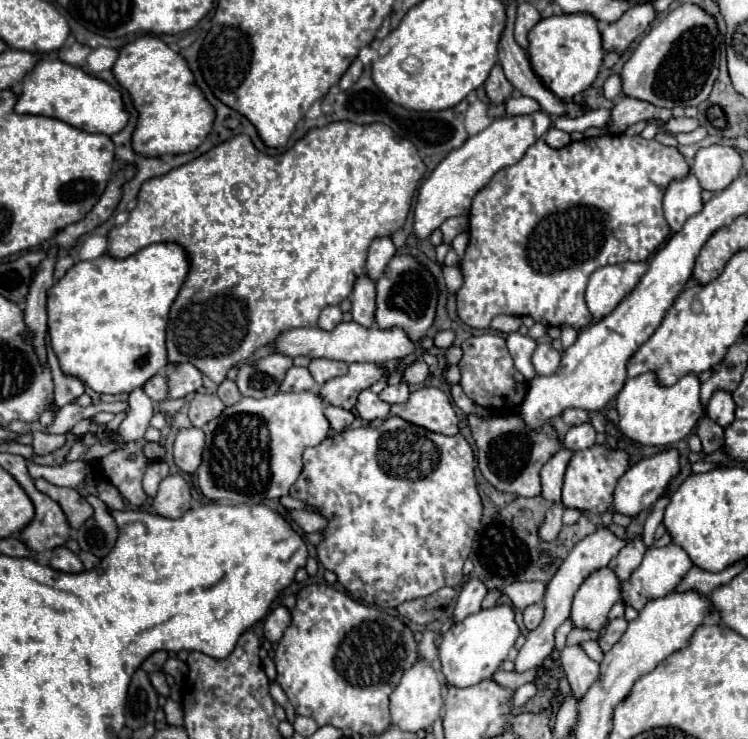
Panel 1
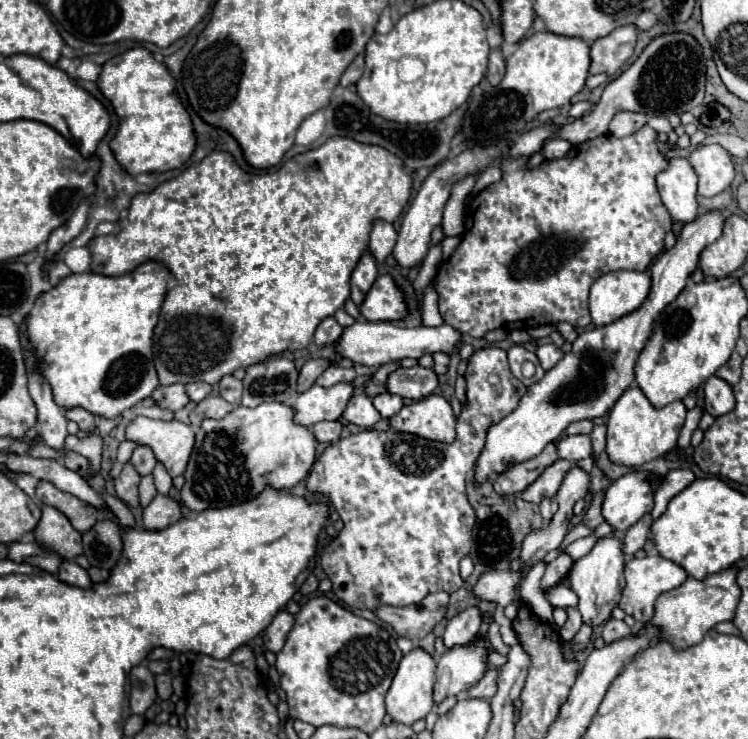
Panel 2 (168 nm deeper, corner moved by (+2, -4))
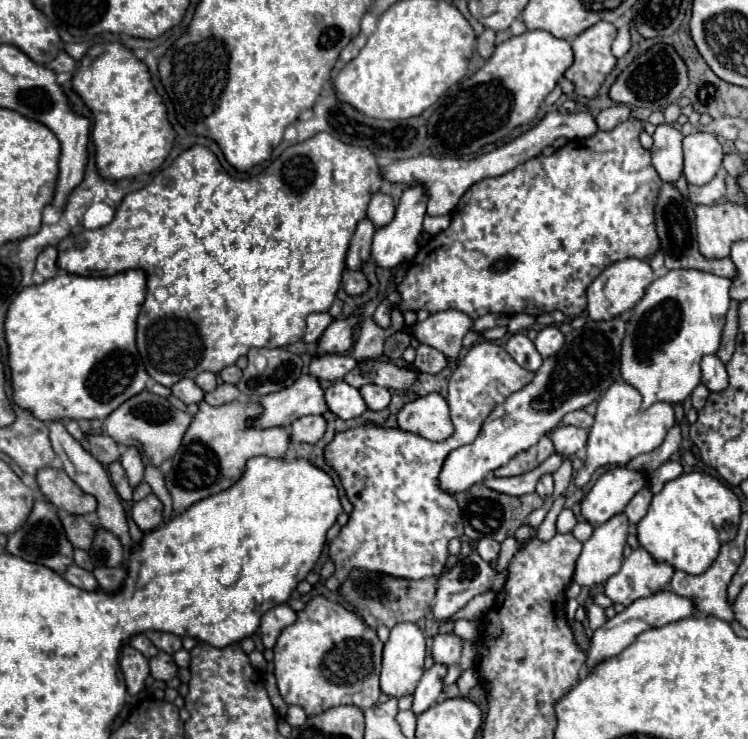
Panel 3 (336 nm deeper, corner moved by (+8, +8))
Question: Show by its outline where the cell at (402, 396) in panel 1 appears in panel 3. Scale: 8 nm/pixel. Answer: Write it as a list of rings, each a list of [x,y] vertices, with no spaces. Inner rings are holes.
[[[376,384],[362,386],[360,394],[364,396],[364,402],[370,410],[384,410],[390,404],[390,398],[392,398],[388,388],[382,388],[382,386],[376,386]]]

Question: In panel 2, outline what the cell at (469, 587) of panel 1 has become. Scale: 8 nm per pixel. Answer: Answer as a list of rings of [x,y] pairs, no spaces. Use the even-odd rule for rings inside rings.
[[[466,608],[458,616],[454,616],[444,632],[444,646],[450,650],[454,646],[468,646],[474,642],[480,628],[480,610]]]

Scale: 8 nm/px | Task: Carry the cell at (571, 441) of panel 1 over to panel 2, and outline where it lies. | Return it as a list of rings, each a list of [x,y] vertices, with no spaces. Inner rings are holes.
[[[564,436],[560,442],[556,442],[558,446],[558,456],[562,460],[568,460],[572,464],[576,464],[582,458],[590,458],[592,456],[592,442],[590,436]]]

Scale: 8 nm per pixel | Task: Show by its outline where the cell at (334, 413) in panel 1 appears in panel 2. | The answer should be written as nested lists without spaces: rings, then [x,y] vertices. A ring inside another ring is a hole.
[[[318,422],[310,426],[312,434],[316,436],[318,442],[336,442],[342,434],[342,424],[340,422]]]

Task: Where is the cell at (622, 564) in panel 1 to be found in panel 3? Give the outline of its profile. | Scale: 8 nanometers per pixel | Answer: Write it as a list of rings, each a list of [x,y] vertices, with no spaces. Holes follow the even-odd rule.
[[[642,488],[642,490],[630,500],[630,504],[626,506],[624,514],[628,516],[628,520],[630,520],[632,526],[638,524],[638,522],[646,516],[648,506],[650,506],[650,500],[652,500],[652,492],[650,492],[648,488]]]

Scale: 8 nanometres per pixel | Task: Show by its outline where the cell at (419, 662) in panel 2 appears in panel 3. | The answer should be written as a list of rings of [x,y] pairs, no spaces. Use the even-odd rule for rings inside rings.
[[[400,622],[390,630],[390,640],[384,644],[384,660],[382,660],[382,674],[380,674],[380,688],[390,698],[402,698],[416,690],[416,684],[424,672],[424,658],[426,658],[426,636],[424,632],[412,622]]]

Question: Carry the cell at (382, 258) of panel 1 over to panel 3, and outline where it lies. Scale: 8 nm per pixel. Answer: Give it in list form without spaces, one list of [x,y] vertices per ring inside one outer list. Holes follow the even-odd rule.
[[[374,194],[370,204],[368,204],[368,220],[372,220],[372,224],[376,228],[382,228],[386,224],[390,224],[390,220],[394,218],[394,204],[392,198],[388,194]]]

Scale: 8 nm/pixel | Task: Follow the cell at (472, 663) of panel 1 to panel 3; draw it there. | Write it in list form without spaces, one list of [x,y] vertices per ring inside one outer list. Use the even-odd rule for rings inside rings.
[[[434,664],[432,668],[428,668],[424,672],[422,680],[418,682],[418,686],[414,690],[414,704],[412,704],[412,712],[414,714],[420,714],[420,712],[428,710],[436,702],[438,692],[444,686],[446,672],[448,672],[446,664]]]

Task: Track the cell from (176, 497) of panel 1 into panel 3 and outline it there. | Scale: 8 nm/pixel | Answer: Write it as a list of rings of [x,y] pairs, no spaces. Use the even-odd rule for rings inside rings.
[[[148,494],[144,500],[140,500],[140,502],[136,502],[132,506],[130,514],[132,514],[134,522],[138,524],[138,528],[142,532],[148,532],[148,530],[152,530],[152,528],[162,524],[162,510],[164,510],[164,506],[158,500],[158,496]]]

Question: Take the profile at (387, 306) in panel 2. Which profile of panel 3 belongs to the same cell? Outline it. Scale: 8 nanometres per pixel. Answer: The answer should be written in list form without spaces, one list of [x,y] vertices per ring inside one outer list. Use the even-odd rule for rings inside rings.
[[[346,270],[342,282],[344,282],[344,290],[346,290],[350,296],[360,296],[360,294],[364,294],[364,292],[370,288],[368,278],[366,278],[364,272],[360,272],[360,270],[356,270],[356,272]]]

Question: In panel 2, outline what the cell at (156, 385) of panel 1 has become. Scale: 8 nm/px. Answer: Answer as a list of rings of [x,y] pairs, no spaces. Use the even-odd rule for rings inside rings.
[[[172,384],[170,388],[158,386],[158,388],[154,390],[152,398],[156,400],[156,404],[158,404],[160,408],[168,408],[168,410],[172,410],[172,412],[184,408],[184,406],[190,402],[190,398],[188,398],[188,394],[186,394],[186,388],[184,388],[182,384]]]

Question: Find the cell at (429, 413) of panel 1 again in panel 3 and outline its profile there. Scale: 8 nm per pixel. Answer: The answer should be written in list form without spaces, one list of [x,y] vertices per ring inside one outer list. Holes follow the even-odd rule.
[[[430,392],[404,404],[398,410],[398,428],[420,434],[428,440],[446,440],[454,432],[448,402],[438,392]]]

